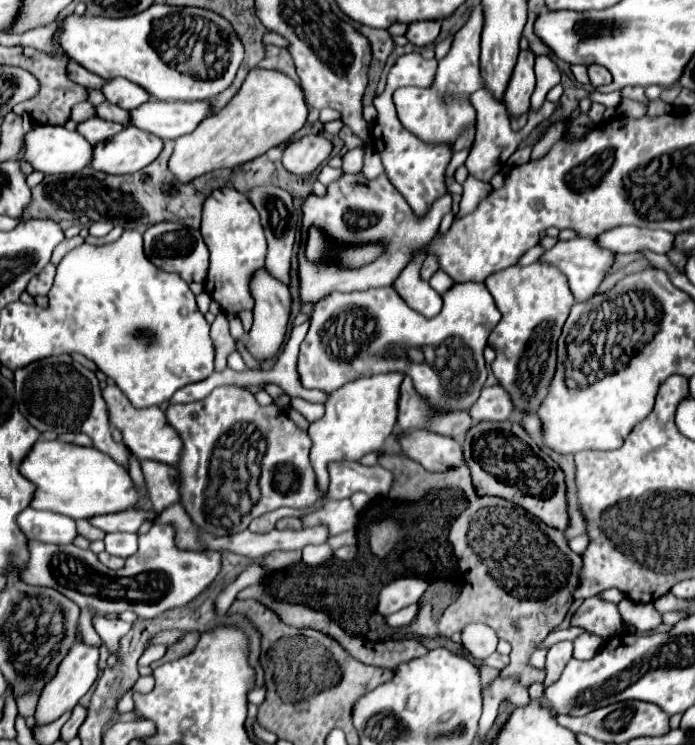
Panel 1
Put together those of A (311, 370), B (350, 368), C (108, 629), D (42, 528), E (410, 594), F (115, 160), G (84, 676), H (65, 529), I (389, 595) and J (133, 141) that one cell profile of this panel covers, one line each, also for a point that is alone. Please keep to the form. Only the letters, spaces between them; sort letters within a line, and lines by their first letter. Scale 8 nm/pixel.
A B
C
D H
E I
F J
G

